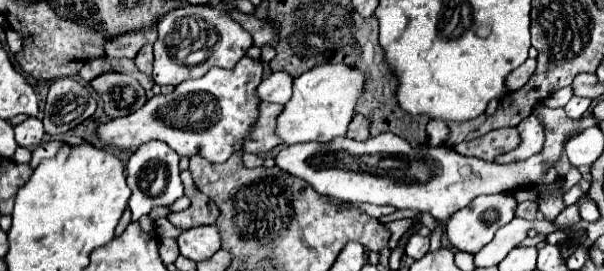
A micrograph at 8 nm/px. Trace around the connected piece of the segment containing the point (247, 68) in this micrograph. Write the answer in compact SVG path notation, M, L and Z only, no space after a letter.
M245 55L231 71L213 67L199 79L183 81L169 95L155 95L147 99L141 109L101 123L95 135L101 143L117 149L137 149L151 139L159 139L179 155L201 155L211 163L223 163L233 151L241 149L241 141L247 135L251 121L255 121L259 103L255 89L261 77L261 63Z

